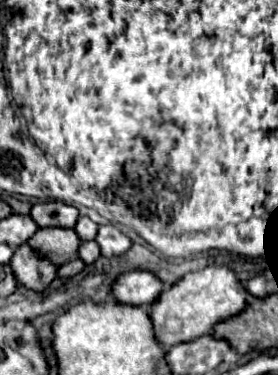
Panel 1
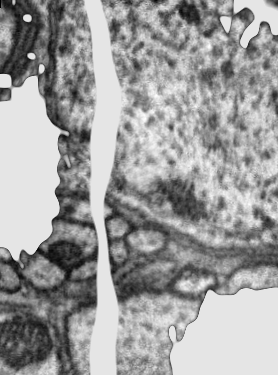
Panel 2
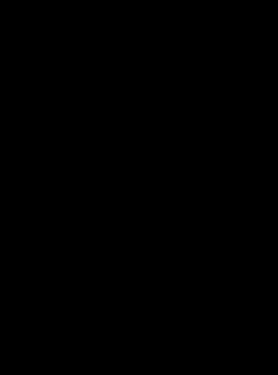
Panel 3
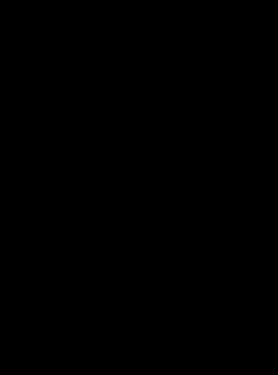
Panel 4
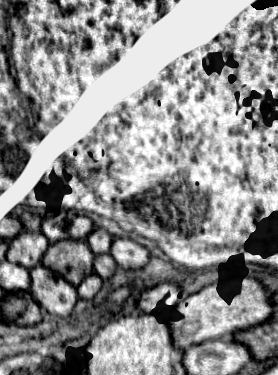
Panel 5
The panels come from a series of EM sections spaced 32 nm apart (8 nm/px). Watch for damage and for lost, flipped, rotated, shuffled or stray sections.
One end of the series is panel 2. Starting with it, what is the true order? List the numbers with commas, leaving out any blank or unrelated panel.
2, 5, 1

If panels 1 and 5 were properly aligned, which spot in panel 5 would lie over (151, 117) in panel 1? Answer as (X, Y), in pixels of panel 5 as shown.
(171, 131)

